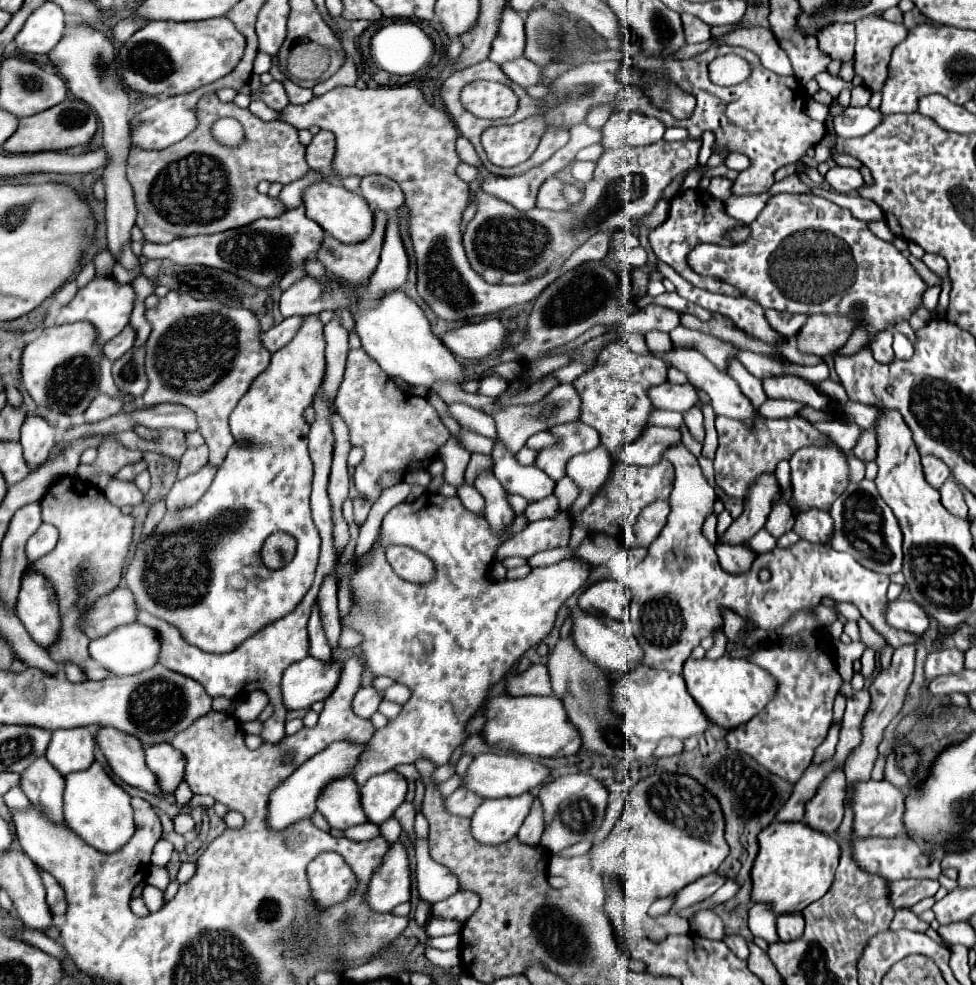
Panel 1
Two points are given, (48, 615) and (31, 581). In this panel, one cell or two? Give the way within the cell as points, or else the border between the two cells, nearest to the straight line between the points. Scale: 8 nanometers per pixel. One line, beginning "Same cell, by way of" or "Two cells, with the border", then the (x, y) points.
Same cell, by way of (39, 598)

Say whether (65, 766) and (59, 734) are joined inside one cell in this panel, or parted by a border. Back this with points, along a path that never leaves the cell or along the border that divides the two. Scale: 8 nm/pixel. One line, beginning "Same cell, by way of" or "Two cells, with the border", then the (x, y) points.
Same cell, by way of (58, 755)

